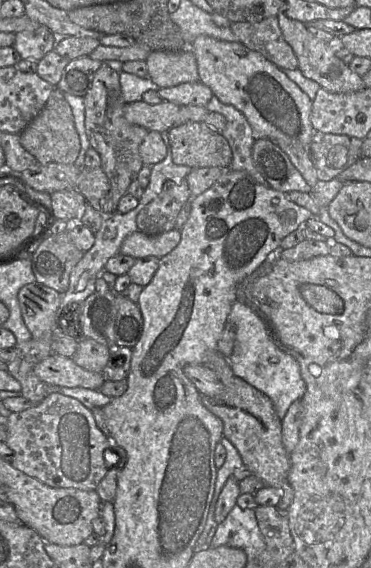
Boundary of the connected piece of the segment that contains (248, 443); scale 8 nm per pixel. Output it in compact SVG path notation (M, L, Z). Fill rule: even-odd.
M218 352L209 358L207 365L212 369L224 386L221 394L202 396L203 405L223 422L223 437L237 449L244 465L253 475L260 478L265 486L281 488L287 483L290 470L290 454L282 442L281 419L272 401L262 392L237 377L229 360Z

